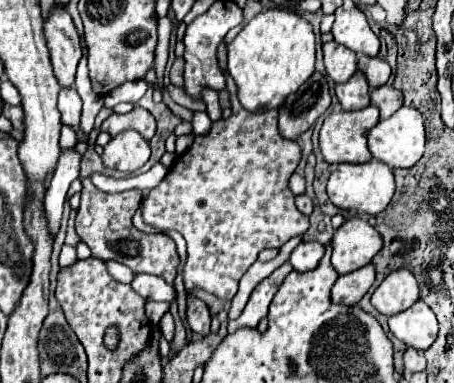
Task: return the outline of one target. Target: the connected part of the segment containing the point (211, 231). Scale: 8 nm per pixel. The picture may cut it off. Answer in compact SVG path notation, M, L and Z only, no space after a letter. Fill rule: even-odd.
M232 77L226 79L226 89L230 93L232 115L214 121L206 135L198 135L192 147L174 161L164 181L146 193L142 201L142 219L154 229L178 231L186 239L188 253L182 279L188 291L204 289L218 299L230 301L238 291L240 277L258 259L262 249L280 249L294 233L304 233L310 223L308 217L296 209L294 195L288 189L288 179L300 161L300 147L296 141L284 139L278 133L278 111L248 113L236 97Z

